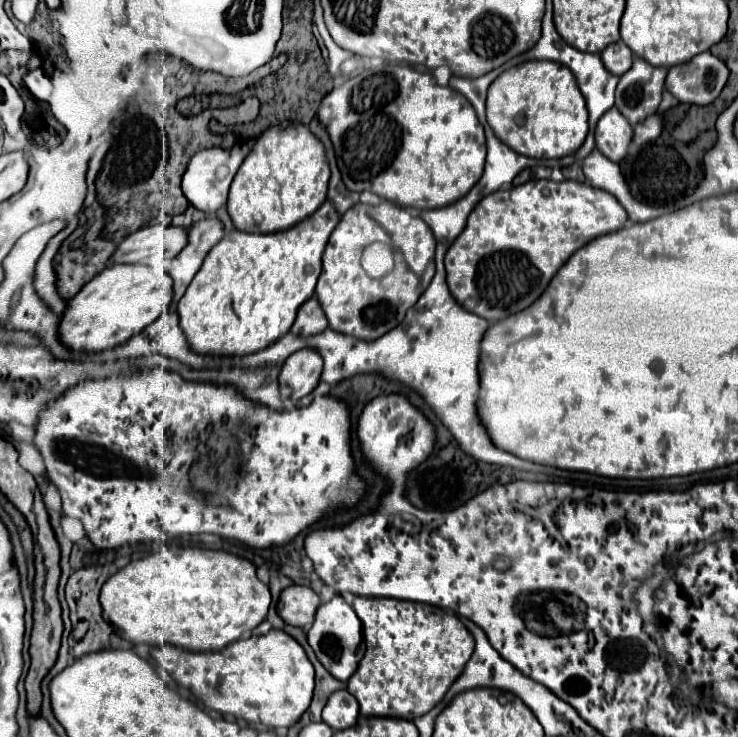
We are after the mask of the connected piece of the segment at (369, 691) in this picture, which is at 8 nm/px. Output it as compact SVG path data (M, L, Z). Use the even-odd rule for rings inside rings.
M355 597L353 609L363 623L367 651L357 671L347 681L347 691L357 697L365 717L415 719L431 711L461 675L475 641L453 613L443 613L417 601L389 597Z

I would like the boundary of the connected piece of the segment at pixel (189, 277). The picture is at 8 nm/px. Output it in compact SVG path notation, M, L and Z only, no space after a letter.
M201 219L191 225L187 231L187 245L181 249L177 257L171 259L169 275L173 279L173 299L169 311L177 311L177 303L185 293L187 285L193 281L197 269L205 261L209 249L213 249L225 235L225 227L221 219Z

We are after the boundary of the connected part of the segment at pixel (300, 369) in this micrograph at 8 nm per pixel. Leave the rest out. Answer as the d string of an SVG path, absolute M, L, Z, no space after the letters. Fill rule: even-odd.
M303 349L303 351L293 353L283 363L281 373L279 373L281 395L289 395L293 403L297 403L319 385L321 369L323 369L323 361L317 351Z

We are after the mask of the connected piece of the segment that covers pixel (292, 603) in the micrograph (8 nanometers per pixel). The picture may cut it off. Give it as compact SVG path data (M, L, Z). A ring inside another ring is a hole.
M291 585L281 591L277 603L277 615L295 627L309 627L313 623L315 611L319 607L319 595L311 587Z

